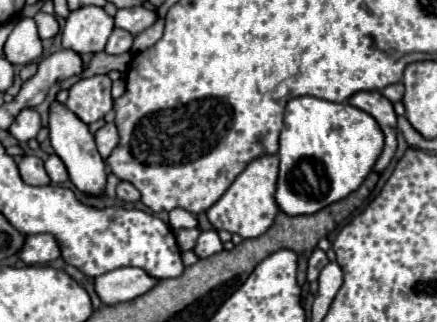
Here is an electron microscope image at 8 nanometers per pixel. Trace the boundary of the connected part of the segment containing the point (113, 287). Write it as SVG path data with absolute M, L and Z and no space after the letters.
M124 266L112 272L106 272L96 278L96 292L104 304L128 302L134 300L158 284L158 278L150 278L146 270Z

